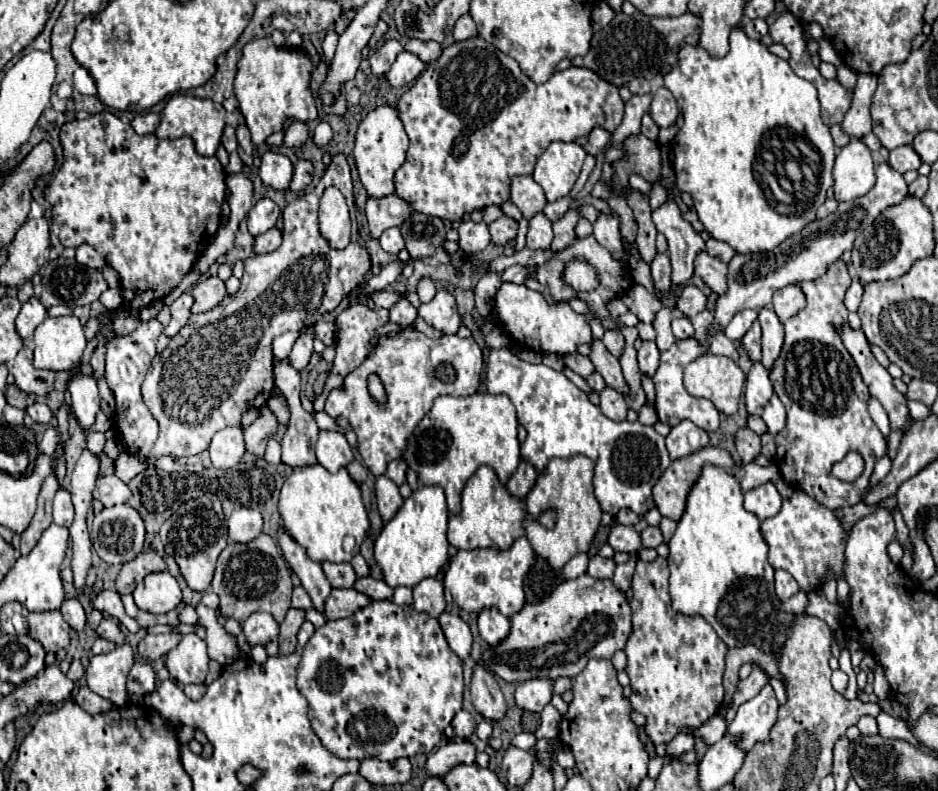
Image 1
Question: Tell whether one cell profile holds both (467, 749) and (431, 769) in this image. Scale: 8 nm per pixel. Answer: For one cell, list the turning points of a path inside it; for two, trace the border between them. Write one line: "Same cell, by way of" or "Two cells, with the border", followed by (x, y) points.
Same cell, by way of (445, 751)

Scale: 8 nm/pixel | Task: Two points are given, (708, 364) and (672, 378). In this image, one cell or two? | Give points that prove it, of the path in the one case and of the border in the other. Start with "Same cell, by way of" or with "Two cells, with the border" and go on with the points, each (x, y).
Two cells, with the border (705, 353), (684, 368), (684, 388), (690, 396), (710, 400), (720, 415)

